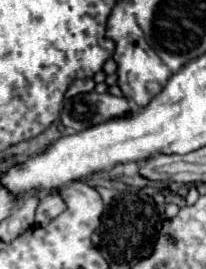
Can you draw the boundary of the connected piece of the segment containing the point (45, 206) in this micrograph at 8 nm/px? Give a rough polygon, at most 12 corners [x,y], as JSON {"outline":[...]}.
{"outline":[[56,192],[44,194],[36,210],[36,226],[46,226],[66,204]]}

